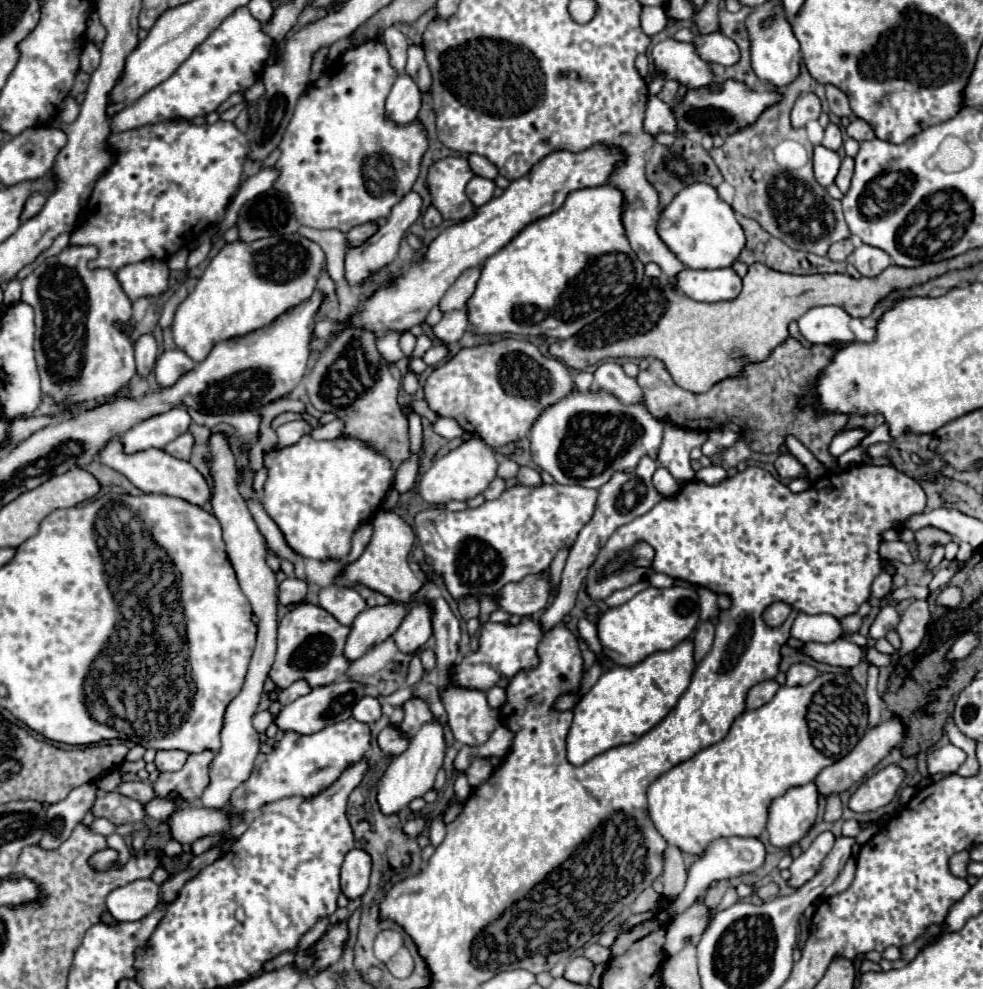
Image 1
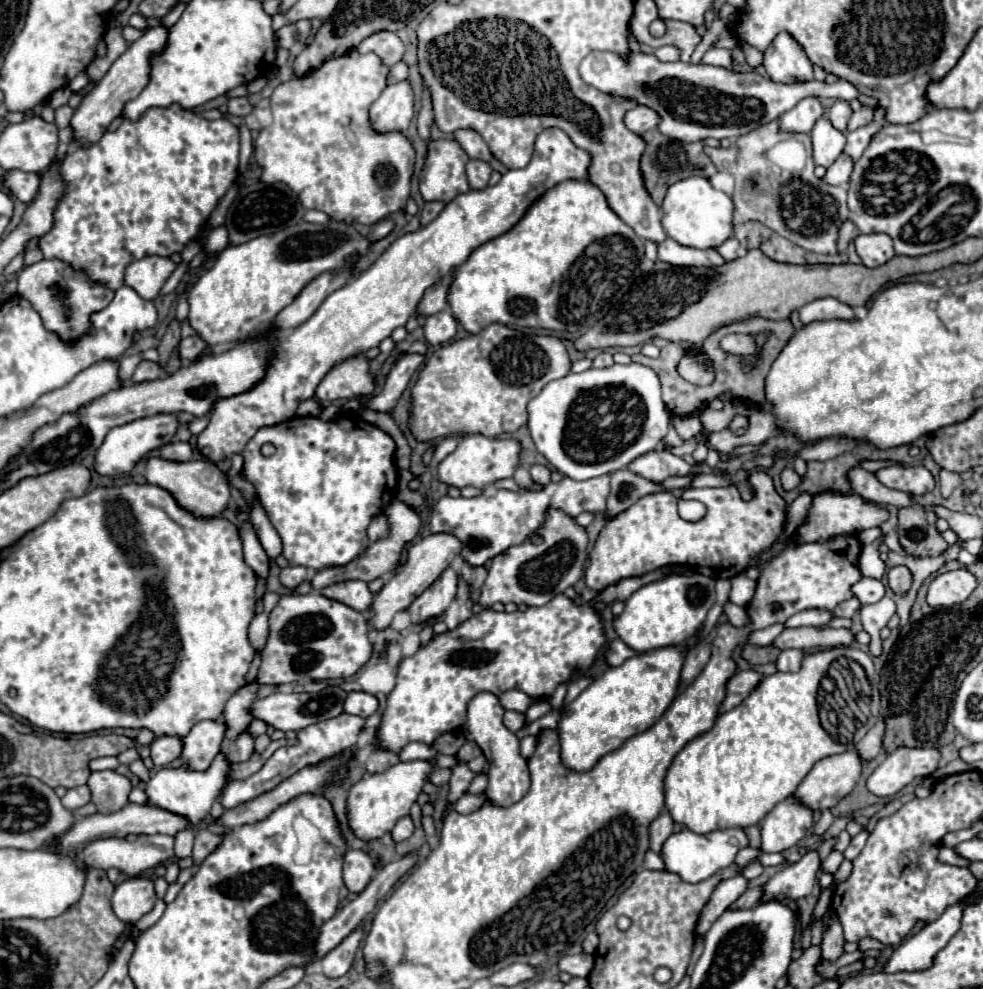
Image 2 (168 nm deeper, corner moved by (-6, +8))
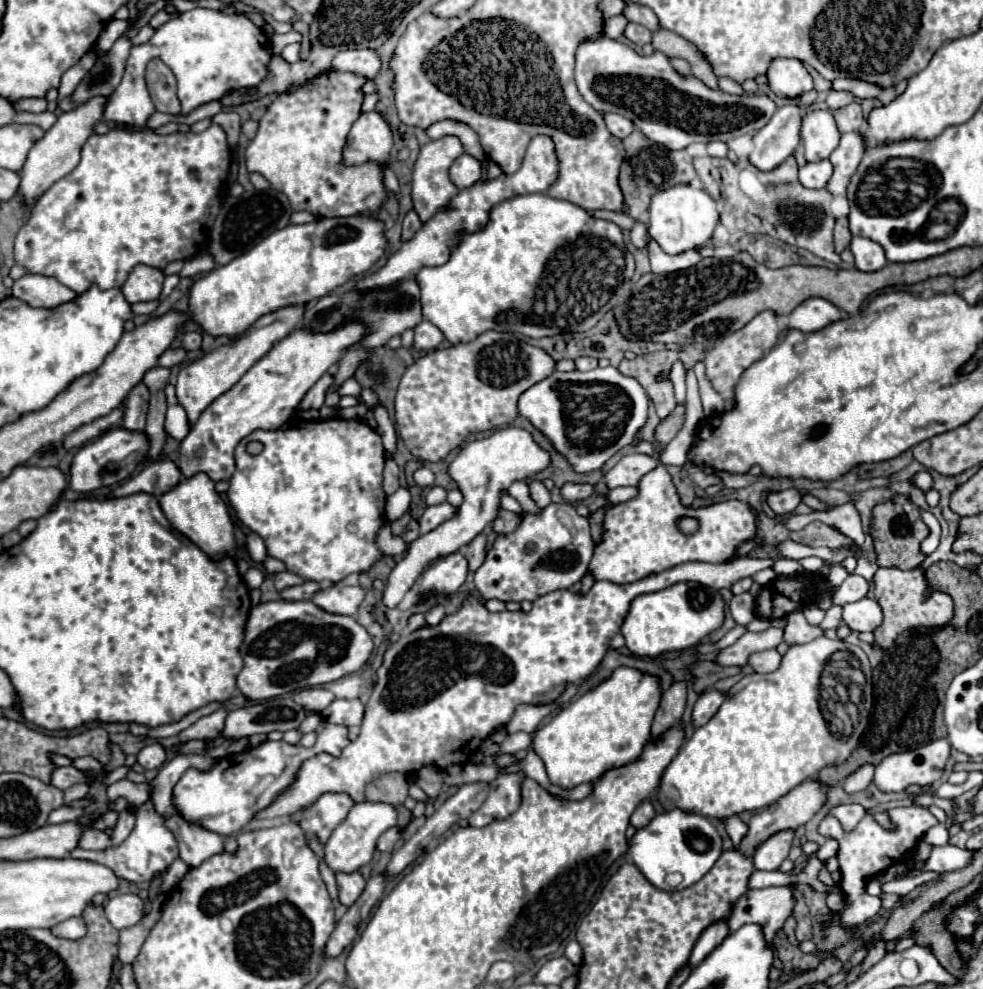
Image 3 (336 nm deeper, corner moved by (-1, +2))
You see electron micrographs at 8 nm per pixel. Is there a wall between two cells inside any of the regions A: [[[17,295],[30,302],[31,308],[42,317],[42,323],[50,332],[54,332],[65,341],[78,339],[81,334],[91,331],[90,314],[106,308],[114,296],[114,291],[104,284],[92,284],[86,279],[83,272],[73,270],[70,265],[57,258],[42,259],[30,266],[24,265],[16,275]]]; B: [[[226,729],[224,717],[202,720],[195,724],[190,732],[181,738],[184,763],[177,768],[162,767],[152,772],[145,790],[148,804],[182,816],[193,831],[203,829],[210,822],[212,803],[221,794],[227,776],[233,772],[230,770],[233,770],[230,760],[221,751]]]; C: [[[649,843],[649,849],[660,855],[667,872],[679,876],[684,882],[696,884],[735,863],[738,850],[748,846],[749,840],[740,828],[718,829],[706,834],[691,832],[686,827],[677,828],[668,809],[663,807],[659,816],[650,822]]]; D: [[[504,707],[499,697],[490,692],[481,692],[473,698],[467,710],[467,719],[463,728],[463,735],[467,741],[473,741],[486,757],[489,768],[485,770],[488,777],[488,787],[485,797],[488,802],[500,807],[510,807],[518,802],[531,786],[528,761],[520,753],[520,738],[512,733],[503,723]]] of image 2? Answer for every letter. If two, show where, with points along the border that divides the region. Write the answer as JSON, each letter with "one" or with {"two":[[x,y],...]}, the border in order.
{"A":"one","B":{"two":[[220,750],[204,770],[195,770],[184,763]]},"C":{"two":[[676,827],[661,844],[660,854]]},"D":"one"}

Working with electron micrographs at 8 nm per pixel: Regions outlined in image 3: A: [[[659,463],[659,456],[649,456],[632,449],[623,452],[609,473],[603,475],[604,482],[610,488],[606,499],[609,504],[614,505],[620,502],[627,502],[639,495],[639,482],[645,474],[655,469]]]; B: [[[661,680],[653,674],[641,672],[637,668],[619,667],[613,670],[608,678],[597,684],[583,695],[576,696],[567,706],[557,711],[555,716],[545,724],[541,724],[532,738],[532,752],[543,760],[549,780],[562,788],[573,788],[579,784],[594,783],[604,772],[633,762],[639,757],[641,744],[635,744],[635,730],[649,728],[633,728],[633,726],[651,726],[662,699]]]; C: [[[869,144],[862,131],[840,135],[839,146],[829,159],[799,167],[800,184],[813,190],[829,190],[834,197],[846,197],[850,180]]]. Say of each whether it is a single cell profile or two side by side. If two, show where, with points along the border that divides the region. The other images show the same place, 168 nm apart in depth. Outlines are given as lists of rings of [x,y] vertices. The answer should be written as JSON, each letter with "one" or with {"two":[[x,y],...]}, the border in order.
{"A":{"two":[[637,487],[634,485],[623,485],[610,489]]},"B":"one","C":{"two":[[829,159],[832,164],[832,175],[828,179],[826,188]]}}

